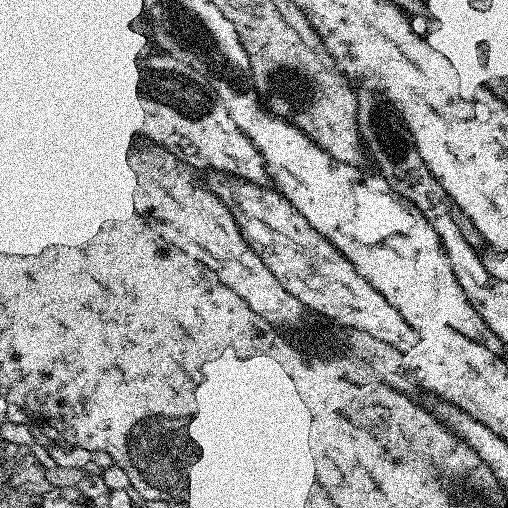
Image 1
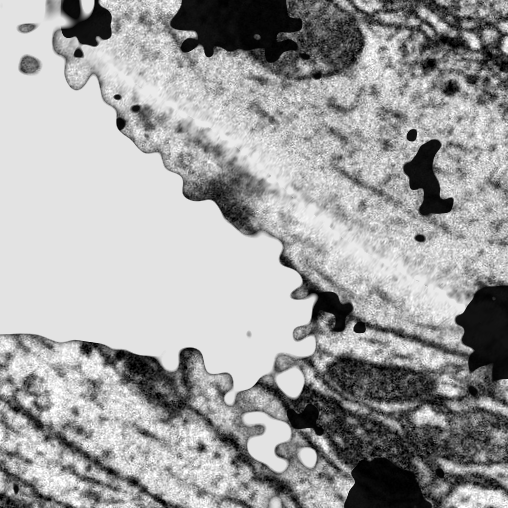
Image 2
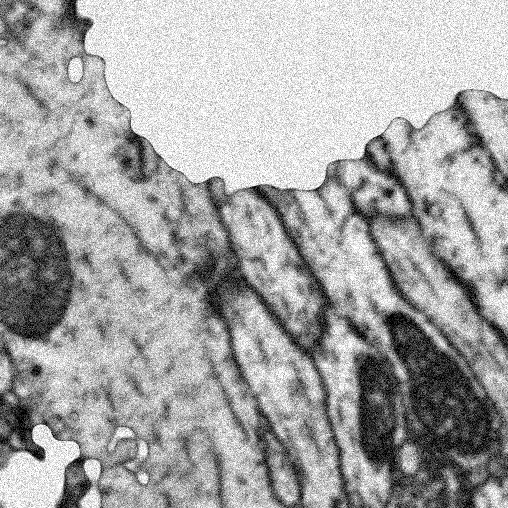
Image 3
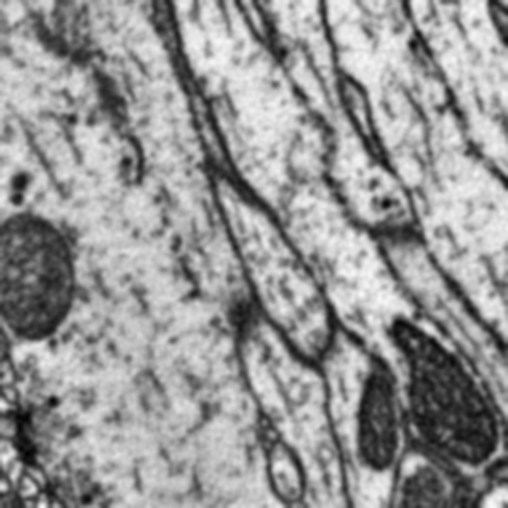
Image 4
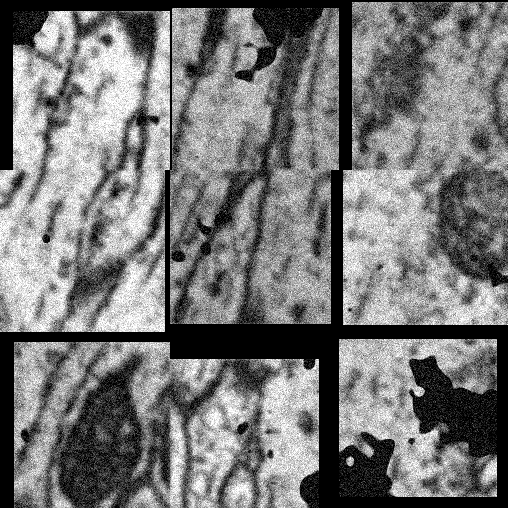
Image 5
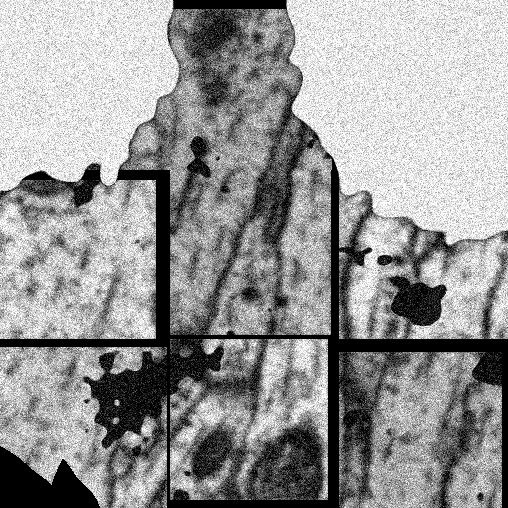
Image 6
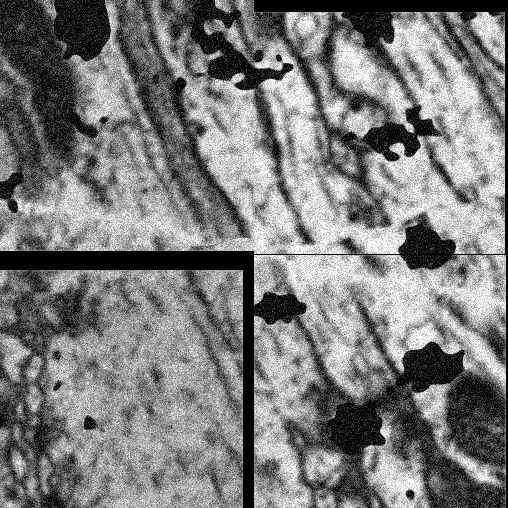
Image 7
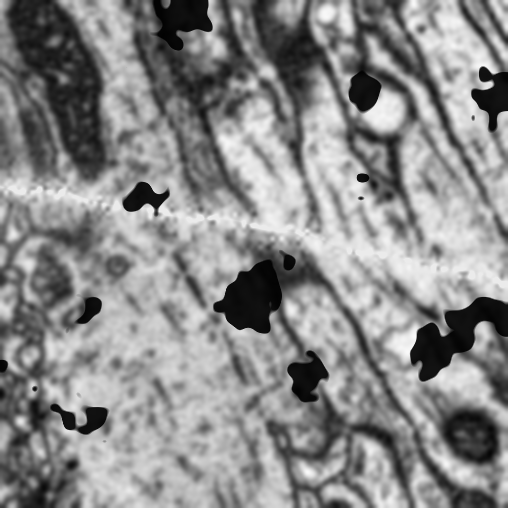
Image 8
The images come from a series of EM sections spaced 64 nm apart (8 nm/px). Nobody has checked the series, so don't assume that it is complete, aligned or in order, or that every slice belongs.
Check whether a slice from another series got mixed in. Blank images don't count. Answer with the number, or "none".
none

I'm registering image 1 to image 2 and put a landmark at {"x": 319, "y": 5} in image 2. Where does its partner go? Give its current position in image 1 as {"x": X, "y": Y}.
{"x": 158, "y": 481}

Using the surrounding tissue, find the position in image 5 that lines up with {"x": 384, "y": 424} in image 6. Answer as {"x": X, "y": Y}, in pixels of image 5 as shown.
{"x": 45, "y": 325}

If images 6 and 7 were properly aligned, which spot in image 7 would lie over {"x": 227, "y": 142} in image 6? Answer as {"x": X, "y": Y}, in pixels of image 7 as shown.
{"x": 136, "y": 190}

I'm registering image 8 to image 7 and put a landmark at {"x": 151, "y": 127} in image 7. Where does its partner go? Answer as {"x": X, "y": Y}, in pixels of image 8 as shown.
{"x": 170, "y": 128}

